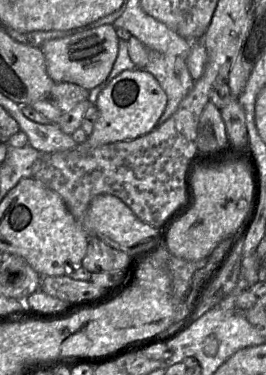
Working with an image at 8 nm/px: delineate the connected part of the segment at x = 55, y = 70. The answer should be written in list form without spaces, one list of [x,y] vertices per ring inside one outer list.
[[[110,24],[91,28],[64,38],[52,39],[42,45],[46,70],[55,83],[73,83],[87,90],[104,82],[118,56],[120,38]]]

